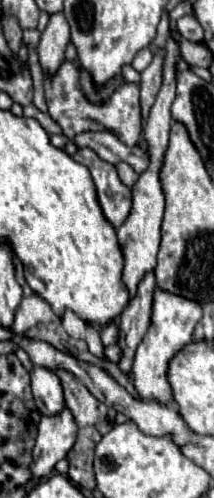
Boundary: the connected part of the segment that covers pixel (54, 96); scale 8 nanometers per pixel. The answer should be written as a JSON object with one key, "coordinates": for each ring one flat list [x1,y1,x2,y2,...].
{"coordinates":[[64,61,56,73,44,75,44,91,50,117,62,127,64,135,74,139,84,131,108,129,116,133,128,147,138,145,142,135,142,115,140,115,140,87,136,83,122,83,102,105,94,105,86,99,80,87,80,71,72,61]]}

